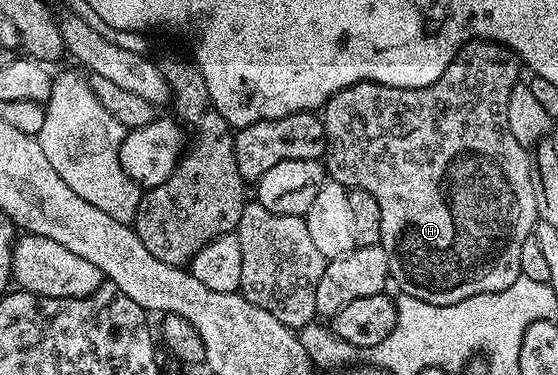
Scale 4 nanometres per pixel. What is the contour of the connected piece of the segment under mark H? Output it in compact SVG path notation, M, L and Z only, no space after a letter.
M472 39L470 43L465 43L463 48L453 57L453 61L449 65L449 69L445 69L445 73L441 73L438 83L429 85L428 87L390 87L389 85L381 85L380 83L358 83L357 85L349 85L345 89L341 89L334 95L327 104L321 109L321 118L325 125L325 133L327 134L327 153L325 156L325 171L329 176L330 182L340 183L342 187L348 189L356 187L357 189L365 189L365 193L370 193L375 200L377 206L381 208L381 237L379 242L385 249L385 253L389 257L389 269L391 270L390 282L395 283L400 288L402 294L409 297L417 297L417 301L425 301L429 305L453 305L457 301L465 301L469 297L477 297L481 293L501 293L501 289L509 289L509 285L513 285L513 281L517 281L521 277L521 248L525 246L525 241L532 238L536 223L539 222L539 214L537 213L537 200L533 197L533 181L531 180L531 157L528 148L521 146L517 141L517 137L513 137L513 132L509 130L509 93L513 93L513 85L520 82L521 64L519 56L509 48L501 46L499 43L490 43L487 39Z

